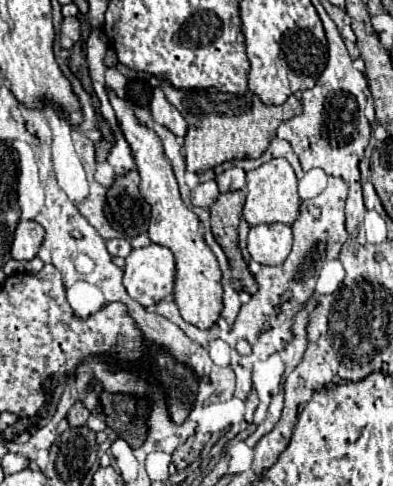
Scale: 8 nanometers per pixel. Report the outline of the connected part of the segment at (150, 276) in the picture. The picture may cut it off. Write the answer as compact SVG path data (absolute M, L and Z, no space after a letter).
M152 243L142 249L132 249L126 257L124 287L132 299L150 309L172 293L174 273L172 251Z

